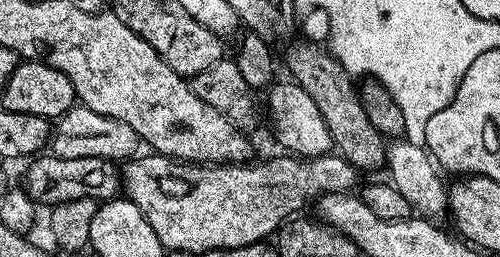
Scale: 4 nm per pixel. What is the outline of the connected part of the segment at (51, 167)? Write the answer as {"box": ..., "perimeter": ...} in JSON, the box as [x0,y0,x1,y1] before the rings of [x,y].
{"box":[25,154,121,206],"perimeter":[[[39,154],[27,168],[25,190],[36,205],[54,206],[73,202],[73,198],[93,198],[100,202],[116,199],[121,192],[121,168],[116,161],[105,158],[61,158],[54,154]]]}

